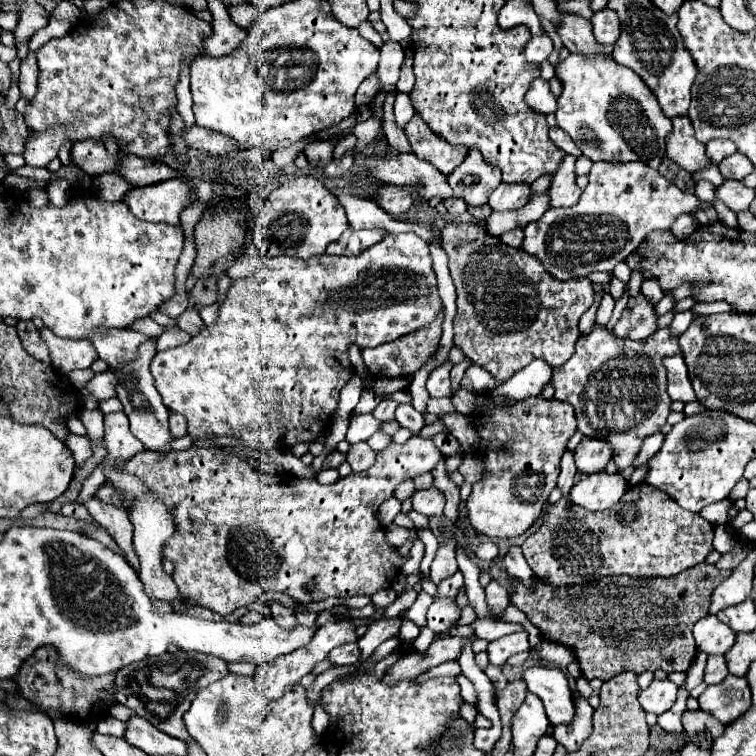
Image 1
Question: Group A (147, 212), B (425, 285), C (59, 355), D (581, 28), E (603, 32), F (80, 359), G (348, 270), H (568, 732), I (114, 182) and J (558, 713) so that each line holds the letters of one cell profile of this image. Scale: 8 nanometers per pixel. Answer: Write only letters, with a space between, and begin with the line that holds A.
A
B G
C F
D
E
H
I
J

